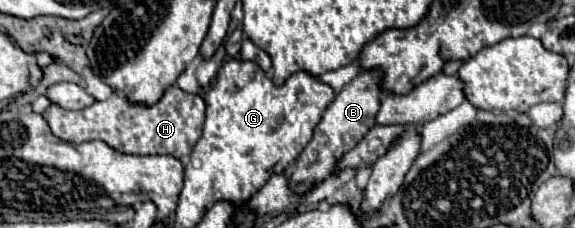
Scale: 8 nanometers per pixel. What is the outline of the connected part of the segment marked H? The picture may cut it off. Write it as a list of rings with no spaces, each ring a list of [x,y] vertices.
[[[170,86],[154,106],[130,104],[124,96],[112,94],[108,100],[94,102],[92,106],[76,112],[50,104],[42,116],[46,118],[52,134],[64,142],[82,144],[90,140],[102,140],[122,154],[170,154],[184,158],[190,156],[202,134],[204,110],[204,100],[198,94],[188,94],[178,86]]]

